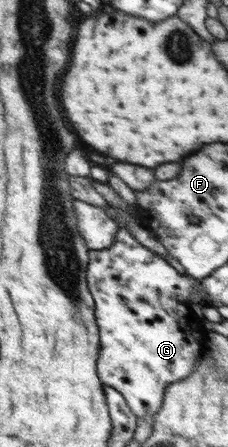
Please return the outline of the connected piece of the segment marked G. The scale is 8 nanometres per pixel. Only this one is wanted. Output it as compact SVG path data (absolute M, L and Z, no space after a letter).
M127 226L119 228L111 247L89 251L87 285L94 299L94 315L100 335L96 363L99 379L103 385L109 385L121 393L137 419L155 416L162 407L167 386L189 376L195 368L195 360L208 345L206 336L199 332L195 313L190 308L191 295L199 293L199 297L203 297L208 304L211 296L202 288L200 280L177 272L165 258L139 243Z

